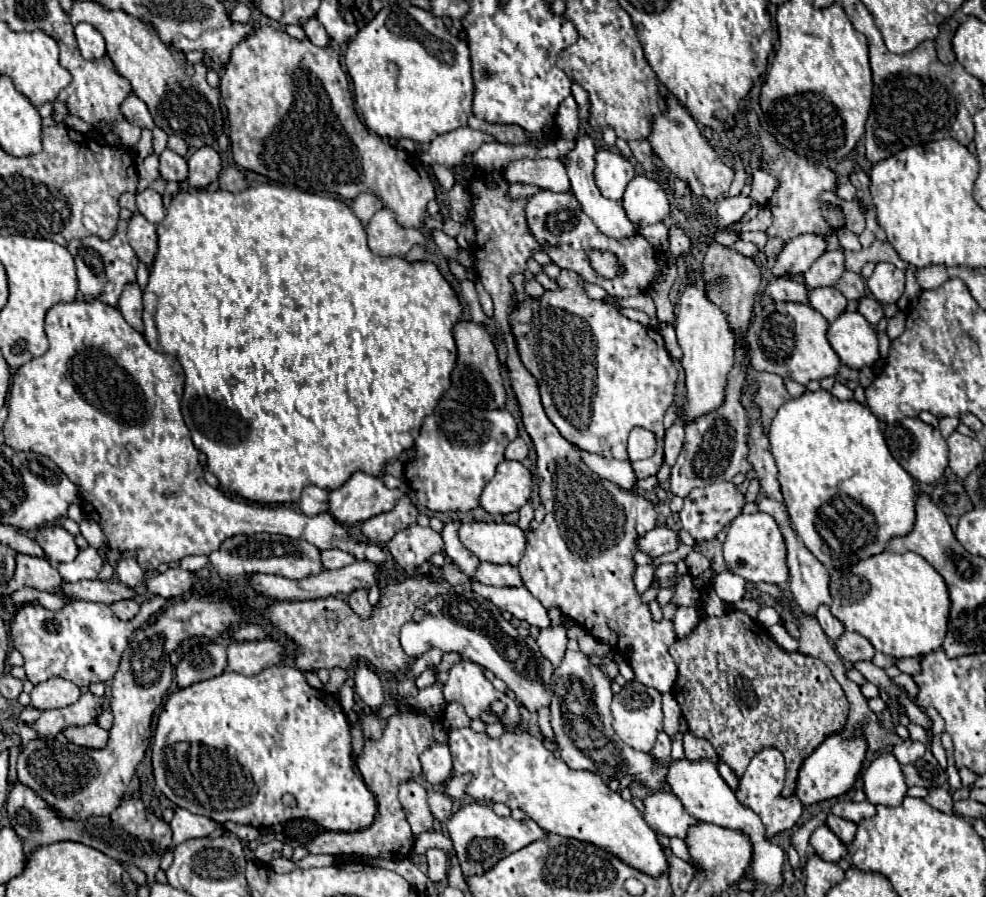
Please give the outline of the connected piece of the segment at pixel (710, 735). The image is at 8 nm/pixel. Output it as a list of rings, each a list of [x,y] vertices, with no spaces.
[[[729,610],[721,618],[703,616],[687,638],[675,640],[675,644],[669,646],[669,654],[679,670],[671,694],[689,724],[689,732],[709,740],[719,758],[731,766],[737,778],[743,776],[755,752],[765,748],[779,750],[787,766],[783,796],[795,794],[797,774],[803,760],[809,758],[831,734],[837,734],[847,720],[849,704],[841,692],[841,686],[833,680],[829,668],[813,656],[785,652],[773,642],[763,626],[759,626],[741,610]]]

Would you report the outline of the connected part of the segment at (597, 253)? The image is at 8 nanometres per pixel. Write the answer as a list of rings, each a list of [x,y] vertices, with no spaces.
[[[591,248],[591,250],[587,250],[587,256],[589,256],[591,268],[595,270],[597,276],[603,276],[603,278],[611,280],[611,278],[623,274],[623,266],[621,266],[621,262],[619,262],[619,258],[615,254]]]

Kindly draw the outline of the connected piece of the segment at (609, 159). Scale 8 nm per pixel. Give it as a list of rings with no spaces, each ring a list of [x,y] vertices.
[[[599,150],[595,160],[597,160],[595,182],[601,194],[609,200],[621,200],[627,184],[635,176],[633,164],[621,154],[609,152],[609,150]]]

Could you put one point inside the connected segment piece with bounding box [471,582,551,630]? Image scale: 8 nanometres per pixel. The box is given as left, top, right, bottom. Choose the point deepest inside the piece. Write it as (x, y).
(520, 602)

